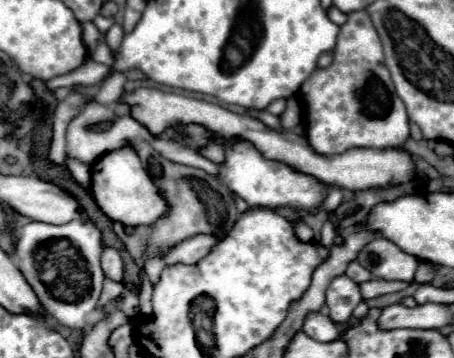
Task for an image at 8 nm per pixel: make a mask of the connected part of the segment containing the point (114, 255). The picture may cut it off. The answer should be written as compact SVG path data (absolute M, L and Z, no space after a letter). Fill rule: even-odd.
M104 249L102 251L102 255L100 255L100 267L102 267L102 273L104 273L106 279L122 283L124 265L122 265L120 253L116 249Z

